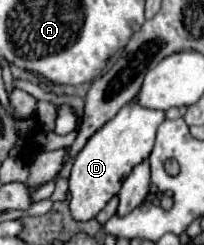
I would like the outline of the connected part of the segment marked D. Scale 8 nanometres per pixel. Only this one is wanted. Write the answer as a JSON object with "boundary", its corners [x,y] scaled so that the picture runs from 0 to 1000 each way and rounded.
{"boundary":[[[642,408],[613,424],[564,482],[544,482],[525,506],[505,506],[417,588],[417,604],[377,629],[368,669],[348,686],[338,727],[338,841],[368,898],[446,898],[485,873],[485,857],[593,776],[603,727],[701,661],[760,580],[770,514],[809,490],[799,449],[730,449],[672,424],[672,408]]]}

